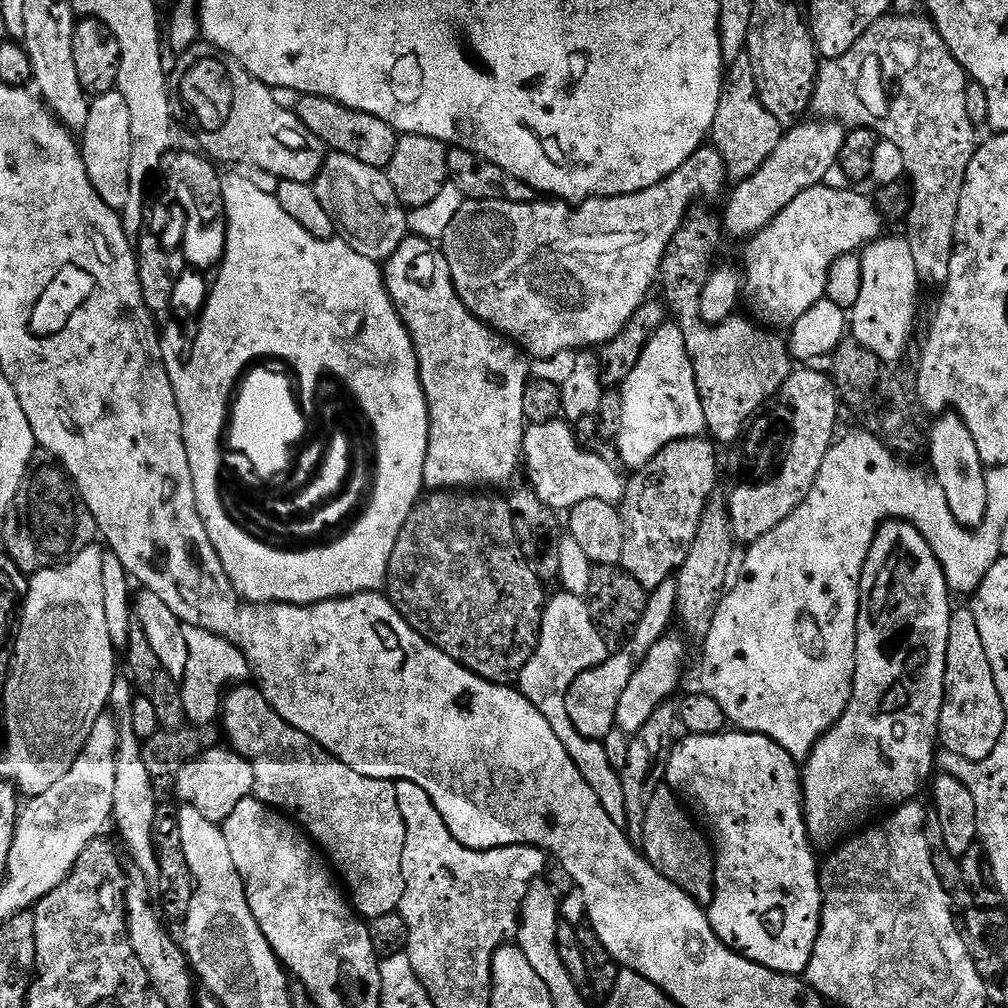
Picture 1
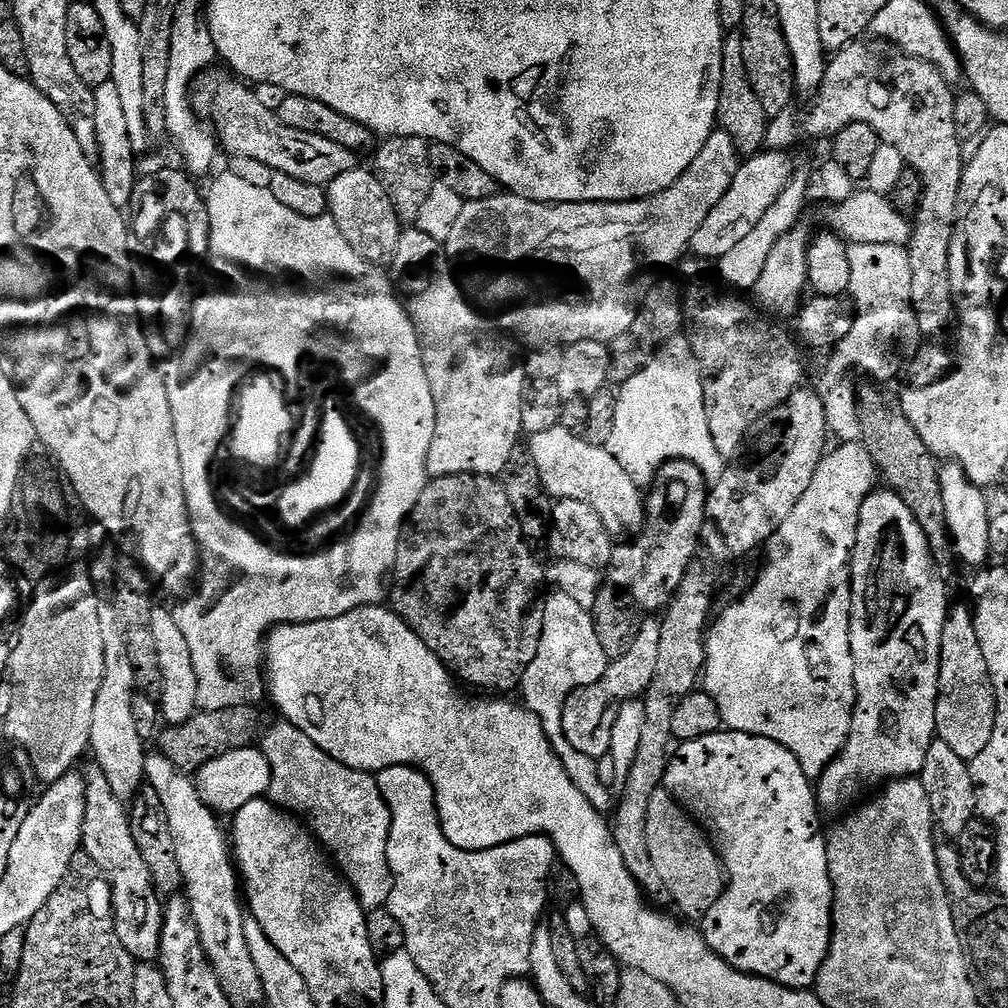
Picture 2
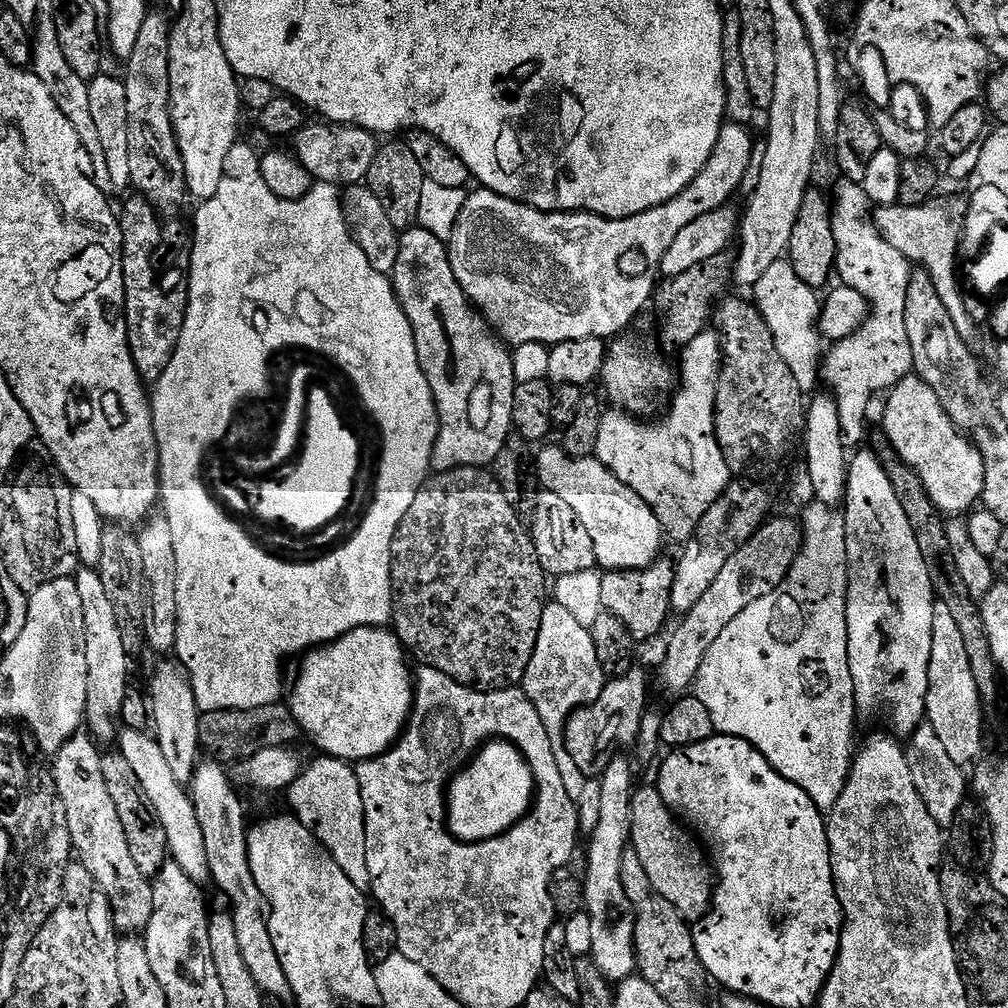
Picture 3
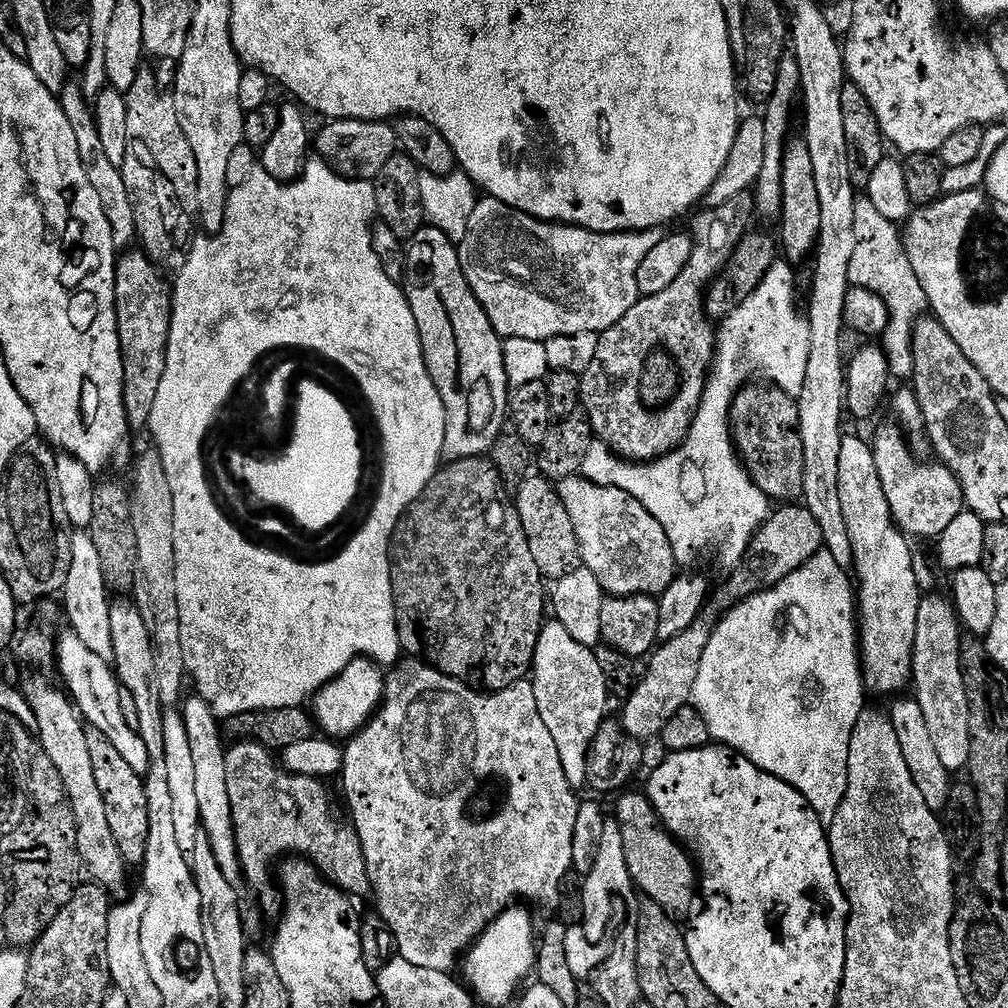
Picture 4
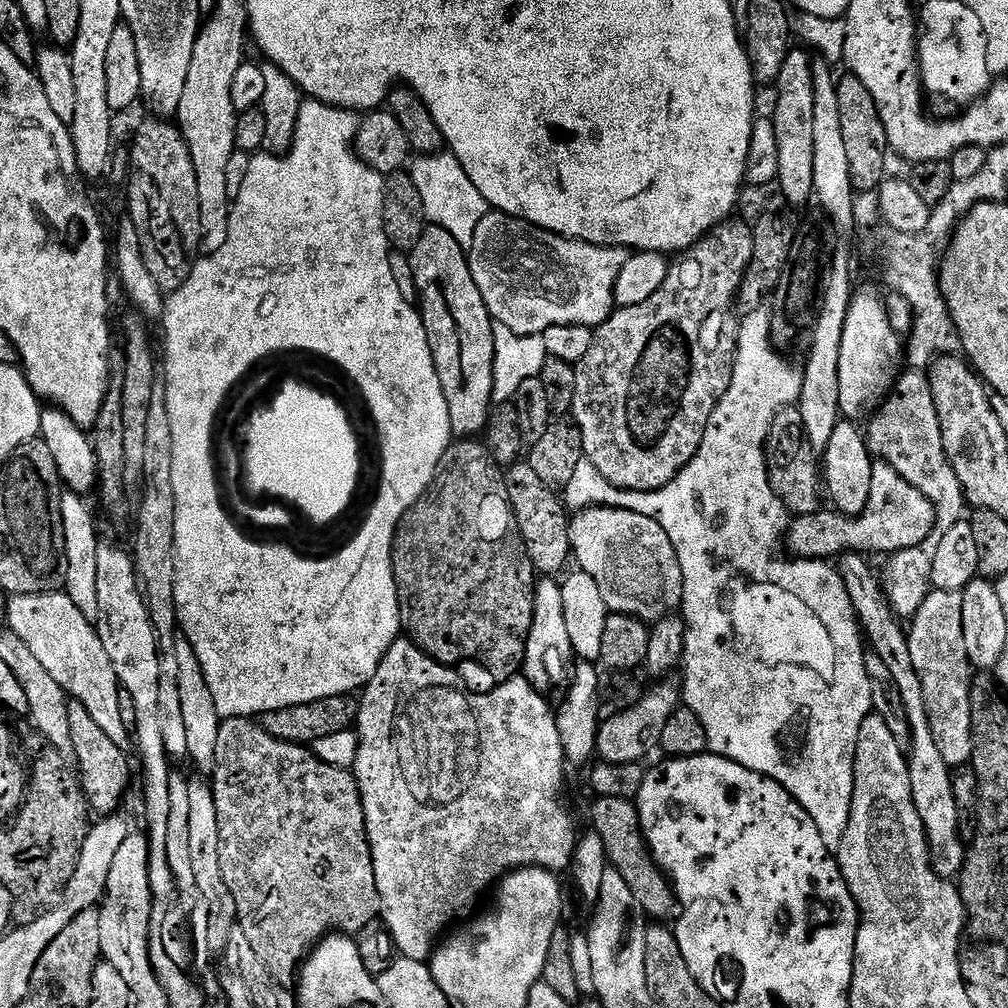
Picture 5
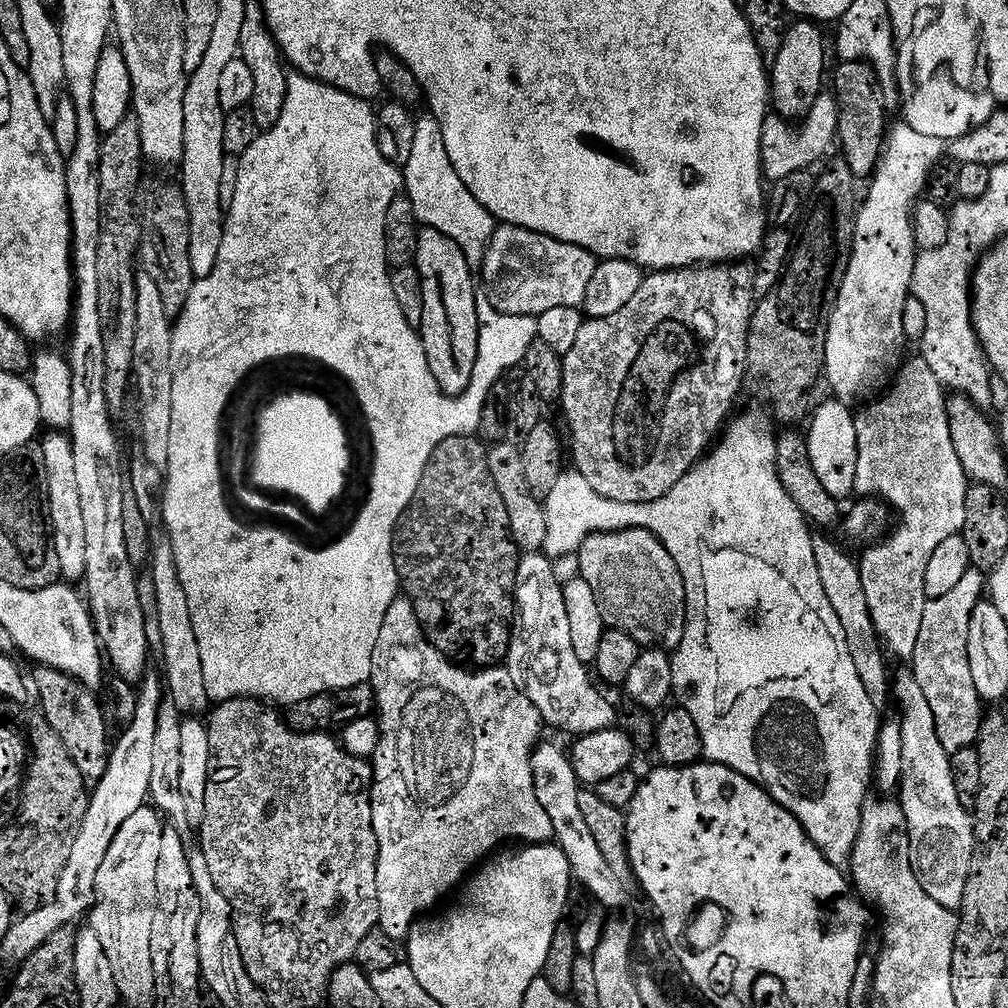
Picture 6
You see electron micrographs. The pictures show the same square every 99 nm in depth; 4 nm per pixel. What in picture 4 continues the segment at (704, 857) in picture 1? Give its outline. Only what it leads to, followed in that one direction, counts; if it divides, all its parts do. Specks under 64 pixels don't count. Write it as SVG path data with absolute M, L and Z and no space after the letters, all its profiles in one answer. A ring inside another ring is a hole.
M625 791L619 797L621 800L617 802L614 812L614 818L622 830L626 870L630 870L632 883L647 899L662 906L662 910L666 910L672 917L687 917L693 911L692 903L698 900L697 865L683 843L669 834L647 795L643 791L632 791Z

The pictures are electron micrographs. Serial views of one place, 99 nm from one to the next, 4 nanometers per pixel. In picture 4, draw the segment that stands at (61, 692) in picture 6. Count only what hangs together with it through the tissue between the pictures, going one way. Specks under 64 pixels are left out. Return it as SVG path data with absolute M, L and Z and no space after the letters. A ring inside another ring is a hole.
M88 726L85 734L87 748L90 749L91 765L94 766L95 781L98 782L99 793L105 799L106 815L114 841L128 866L143 865L146 838L150 838L150 818L144 789L145 777L139 776L123 760L122 754L118 754L118 749L112 745L110 738L106 738L106 734L102 734L102 730Z

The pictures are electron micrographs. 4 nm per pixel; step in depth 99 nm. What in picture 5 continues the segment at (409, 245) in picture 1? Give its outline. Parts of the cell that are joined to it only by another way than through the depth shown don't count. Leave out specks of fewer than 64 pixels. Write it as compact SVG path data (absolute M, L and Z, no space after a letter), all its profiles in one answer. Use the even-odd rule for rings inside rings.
M428 224L423 234L420 235L420 241L412 248L410 263L416 283L420 315L424 317L426 338L430 342L432 365L436 368L438 382L442 386L442 394L446 398L446 406L450 410L453 433L460 438L475 437L485 431L490 409L493 407L494 369L497 367L498 361L494 350L492 315L486 310L486 302L482 302L482 290L478 290L478 286L474 286L474 274L470 274L465 248L458 242L454 242L454 237L446 234L446 230Z

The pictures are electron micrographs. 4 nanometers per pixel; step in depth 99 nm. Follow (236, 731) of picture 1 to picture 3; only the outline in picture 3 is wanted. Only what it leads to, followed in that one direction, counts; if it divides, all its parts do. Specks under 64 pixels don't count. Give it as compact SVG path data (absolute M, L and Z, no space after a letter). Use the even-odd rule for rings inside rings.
M327 754L317 755L317 760L312 760L303 765L298 779L286 789L288 804L291 815L306 826L318 838L318 842L342 866L342 874L358 886L358 890L367 893L372 887L370 878L370 866L366 864L366 818L364 817L364 807L362 806L362 786L358 786L355 767L349 761L336 760Z

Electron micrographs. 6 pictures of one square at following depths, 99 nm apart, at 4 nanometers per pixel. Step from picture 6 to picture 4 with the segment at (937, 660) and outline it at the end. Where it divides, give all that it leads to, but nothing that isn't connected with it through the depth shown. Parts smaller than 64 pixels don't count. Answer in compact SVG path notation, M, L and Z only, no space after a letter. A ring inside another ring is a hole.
M925 595L918 606L918 630L912 655L912 684L916 688L914 699L918 706L922 706L922 714L938 750L938 759L949 774L963 773L970 758L970 710L962 678L961 639L962 623L955 603L947 595Z

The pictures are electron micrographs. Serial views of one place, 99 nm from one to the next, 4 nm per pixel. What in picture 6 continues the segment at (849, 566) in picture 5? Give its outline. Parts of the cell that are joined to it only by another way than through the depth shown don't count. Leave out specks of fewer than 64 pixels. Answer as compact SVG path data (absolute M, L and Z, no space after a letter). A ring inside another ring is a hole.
M904 666L900 672L900 677L894 680L894 704L900 707L900 717L898 723L902 730L902 778L898 789L898 799L904 817L906 818L906 826L908 827L908 837L910 838L910 862L914 866L914 874L918 874L918 882L922 884L922 890L926 890L926 894L930 898L934 898L934 902L938 902L938 906L944 906L951 910L959 909L962 902L962 894L966 890L966 878L970 874L970 866L972 865L972 856L976 853L976 826L974 816L971 811L958 798L958 790L954 790L954 774L950 770L950 754L946 750L942 750L942 741L938 738L938 726L934 726L934 713L930 710L930 702L926 699L926 694L922 694L922 686L918 686L918 678L912 673L911 667Z

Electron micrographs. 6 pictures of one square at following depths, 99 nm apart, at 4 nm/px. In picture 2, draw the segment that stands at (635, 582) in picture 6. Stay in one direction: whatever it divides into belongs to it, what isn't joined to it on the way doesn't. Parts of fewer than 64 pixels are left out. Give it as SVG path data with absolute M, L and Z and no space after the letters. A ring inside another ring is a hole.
M561 426L534 434L527 443L526 451L534 458L540 485L549 497L586 502L586 506L590 506L590 510L602 518L602 526L606 526L613 538L639 533L644 527L645 497L630 474L618 466L618 458L614 458L607 447L594 446L583 435L575 436Z

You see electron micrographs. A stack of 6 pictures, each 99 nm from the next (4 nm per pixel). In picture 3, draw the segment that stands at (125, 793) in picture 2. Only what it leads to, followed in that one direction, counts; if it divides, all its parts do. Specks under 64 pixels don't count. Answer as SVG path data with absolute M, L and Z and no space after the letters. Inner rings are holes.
M81 567L75 577L78 586L78 595L82 598L82 618L84 619L84 629L86 630L86 670L88 671L88 710L86 713L87 727L92 727L91 735L97 741L115 741L118 736L118 724L114 718L119 717L123 710L123 700L130 689L128 683L128 663L130 657L126 646L122 646L122 630L118 630L118 617L114 615L114 609L106 595L106 586L102 586L102 578L96 568Z

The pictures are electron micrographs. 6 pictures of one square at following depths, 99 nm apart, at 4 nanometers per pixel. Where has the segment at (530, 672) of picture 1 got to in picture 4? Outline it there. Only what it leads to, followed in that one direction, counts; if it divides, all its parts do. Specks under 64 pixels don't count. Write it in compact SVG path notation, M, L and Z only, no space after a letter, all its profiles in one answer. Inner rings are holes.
M554 618L549 619L540 631L530 679L534 698L538 698L538 714L542 714L542 722L546 722L550 729L554 746L558 746L558 758L562 758L566 782L570 782L572 788L583 789L588 782L588 751L602 723L602 715L596 708L604 708L610 701L606 678L602 666L598 666L596 653L577 642L566 626Z

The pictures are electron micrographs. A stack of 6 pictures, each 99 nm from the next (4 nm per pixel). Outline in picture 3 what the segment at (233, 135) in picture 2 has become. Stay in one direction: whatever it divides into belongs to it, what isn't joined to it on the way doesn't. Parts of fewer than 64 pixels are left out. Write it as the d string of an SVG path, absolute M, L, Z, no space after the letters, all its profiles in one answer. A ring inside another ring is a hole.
M309 123L294 137L294 143L296 143L294 152L299 156L302 166L306 166L313 181L321 184L363 185L370 174L370 166L374 166L378 147L377 137L365 128L354 128L350 124L319 123Z

